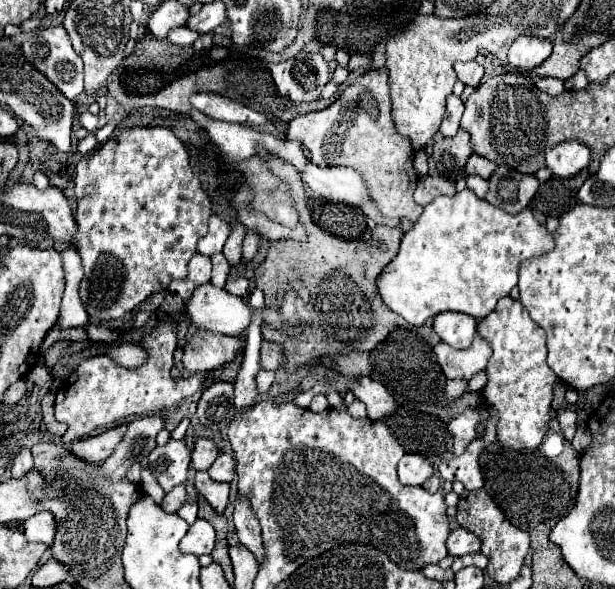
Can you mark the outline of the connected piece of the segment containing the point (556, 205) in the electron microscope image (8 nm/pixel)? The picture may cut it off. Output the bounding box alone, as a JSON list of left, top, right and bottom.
[533,169,589,217]

